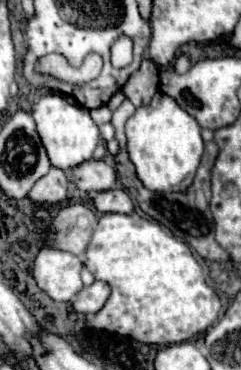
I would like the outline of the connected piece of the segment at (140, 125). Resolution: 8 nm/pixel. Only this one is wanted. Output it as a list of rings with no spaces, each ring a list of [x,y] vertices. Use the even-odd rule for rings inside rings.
[[[156,93],[150,105],[140,107],[126,121],[126,137],[130,159],[136,165],[136,173],[144,187],[156,193],[174,193],[186,191],[192,185],[204,155],[200,125],[184,109],[180,109],[178,103],[172,103],[168,95]]]

